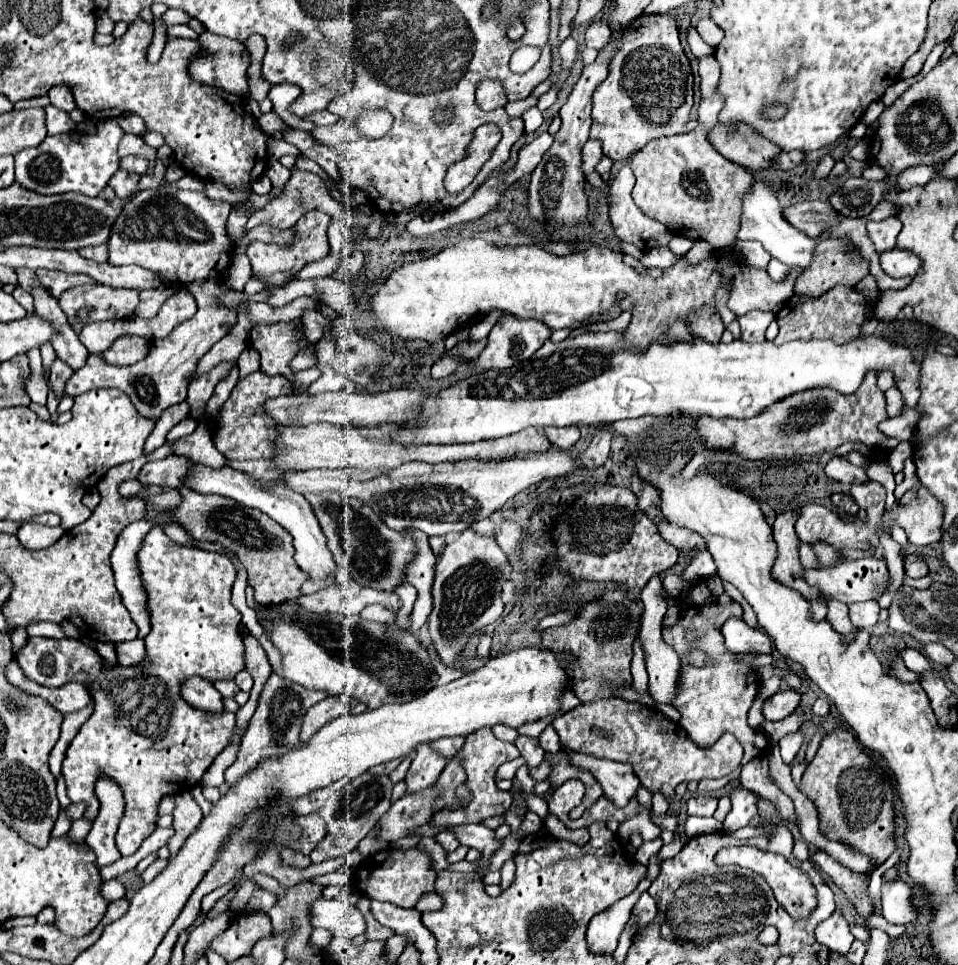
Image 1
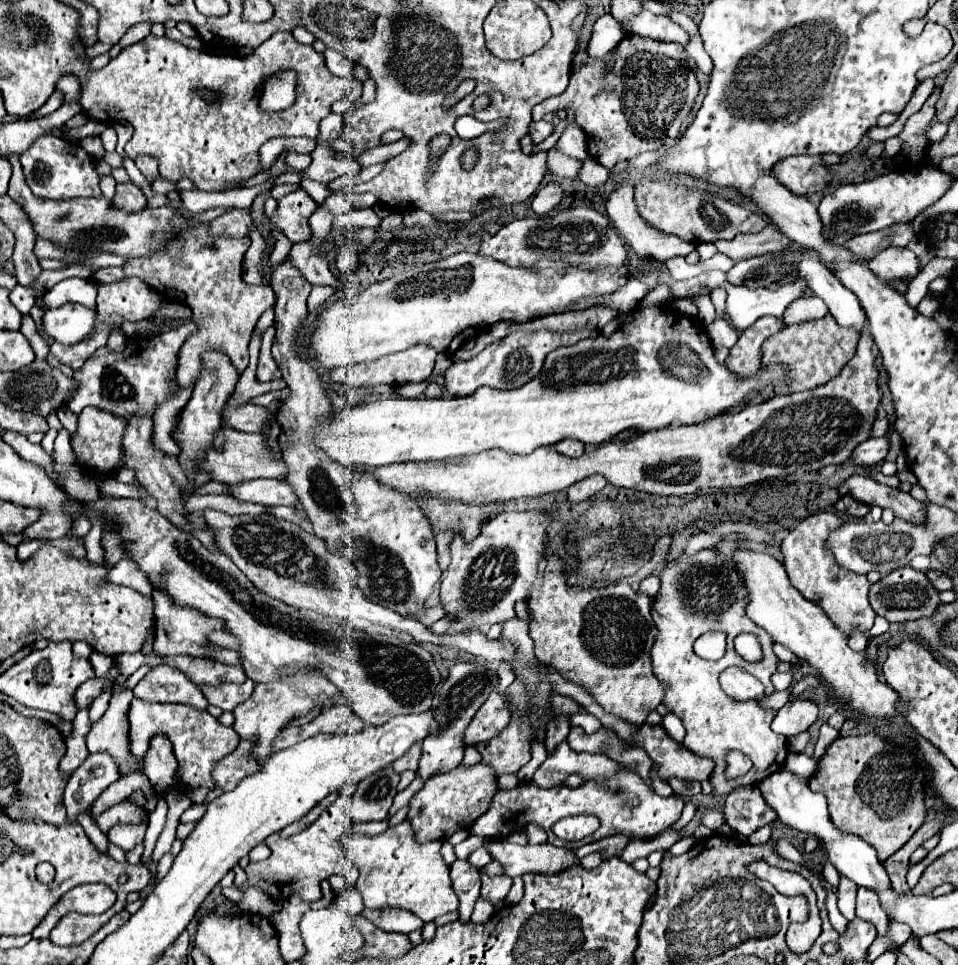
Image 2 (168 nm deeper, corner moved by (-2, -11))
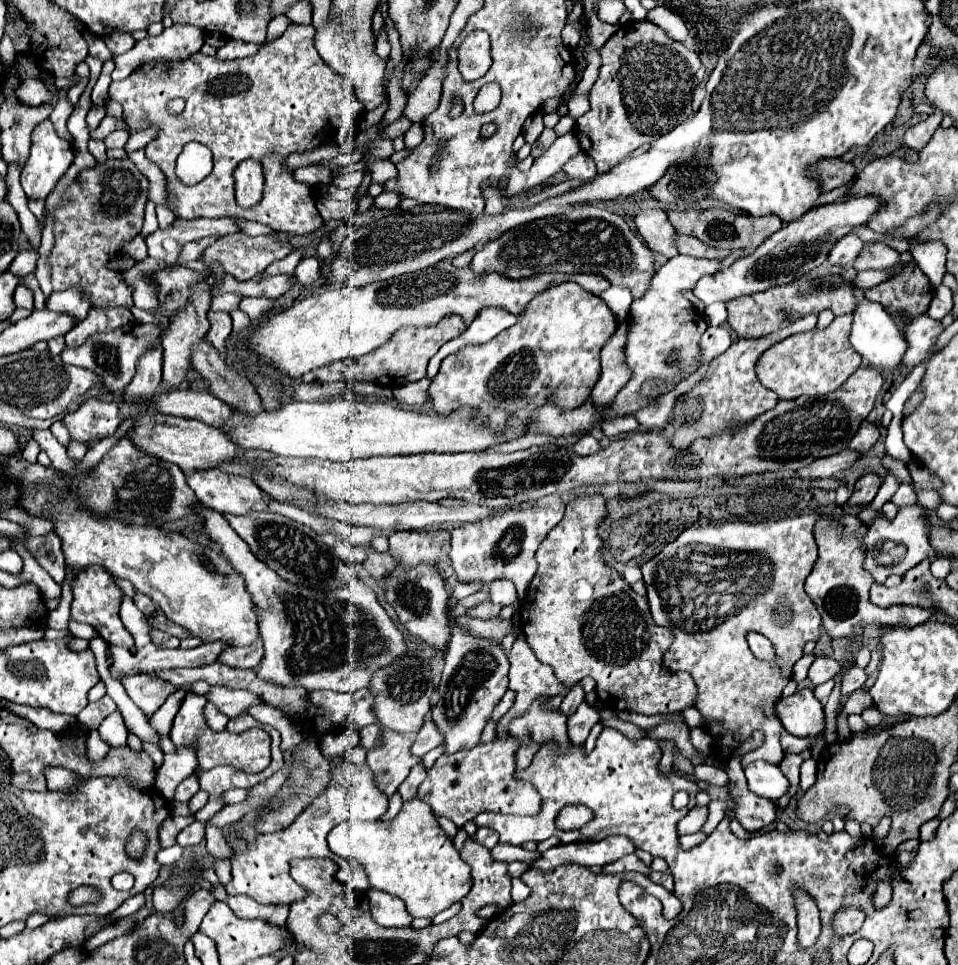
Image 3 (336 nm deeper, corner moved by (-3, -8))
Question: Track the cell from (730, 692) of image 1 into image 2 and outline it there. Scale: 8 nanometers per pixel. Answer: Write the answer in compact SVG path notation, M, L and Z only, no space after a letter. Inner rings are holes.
M725 540L719 544L721 556L715 556L711 550L701 550L697 556L689 556L677 564L665 568L659 576L661 590L659 590L657 600L653 602L653 610L651 610L655 626L657 626L657 638L651 648L651 668L657 676L657 680L661 680L665 684L663 704L671 712L679 714L679 718L683 720L683 726L687 730L683 744L687 748L691 748L691 752L715 760L715 764L717 764L715 770L719 770L719 772L713 770L711 786L713 786L713 794L717 794L717 796L727 796L727 792L731 792L739 786L759 784L759 780L771 776L777 770L783 770L785 756L789 754L787 738L781 734L775 734L771 730L775 712L761 708L759 700L743 700L743 702L733 700L721 690L721 684L719 684L719 674L727 666L739 666L745 672L749 672L751 676L759 678L765 686L765 696L769 696L775 692L775 688L771 684L771 676L775 674L777 662L779 662L771 650L771 646L773 646L771 636L763 628L759 628L755 622L751 622L749 616L745 614L747 600L745 600L743 582L733 572L733 566L727 560L731 550L737 546L769 552L777 560L783 560L779 548L769 548L763 542ZM709 630L723 630L727 634L725 658L721 658L717 662L703 660L693 650L693 642ZM743 632L751 632L759 638L759 644L763 650L763 660L747 662L735 652L733 640ZM727 750L741 750L751 758L753 768L743 778L725 780L723 756Z

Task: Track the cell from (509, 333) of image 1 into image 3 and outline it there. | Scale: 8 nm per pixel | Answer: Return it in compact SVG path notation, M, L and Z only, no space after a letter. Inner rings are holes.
M576 283L552 285L552 289L544 289L540 297L528 303L528 309L518 315L516 325L498 333L492 341L484 345L468 345L468 349L460 349L460 353L448 355L438 375L430 383L432 409L440 415L448 415L460 407L472 407L476 411L476 423L484 425L496 433L504 433L508 439L518 439L520 425L532 417L534 409L540 407L550 395L554 395L554 405L562 411L578 409L590 397L592 387L600 379L600 349L608 343L608 337L616 331L616 315L600 301L600 297L580 289Z

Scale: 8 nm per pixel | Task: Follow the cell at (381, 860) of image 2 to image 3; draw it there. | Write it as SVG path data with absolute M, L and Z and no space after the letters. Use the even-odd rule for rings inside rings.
M414 797L412 801L404 801L400 813L390 821L344 821L336 825L328 833L328 847L340 857L358 859L366 869L370 887L394 893L404 899L412 917L432 919L440 911L458 903L472 889L470 865L460 859L460 853L456 851L452 839L440 829L438 821L432 817L432 809L428 809L428 805L424 805L424 801L420 801L418 797Z

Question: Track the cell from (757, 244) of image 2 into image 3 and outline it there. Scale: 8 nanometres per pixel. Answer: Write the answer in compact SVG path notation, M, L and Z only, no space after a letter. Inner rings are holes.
M678 235L676 247L678 247L680 255L706 257L706 259L722 259L722 257L728 257L728 253L730 253L730 251L722 251L722 249L712 249L712 247L700 243L696 237L688 237L688 235Z

